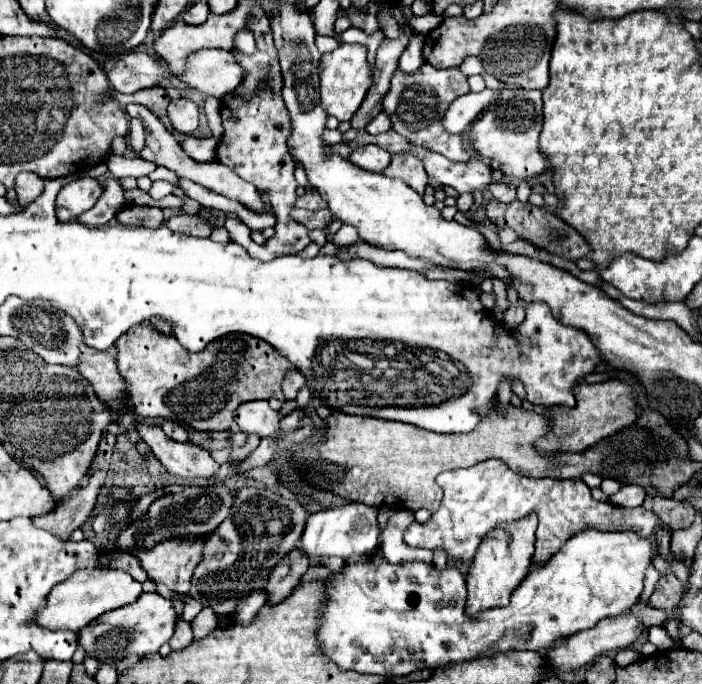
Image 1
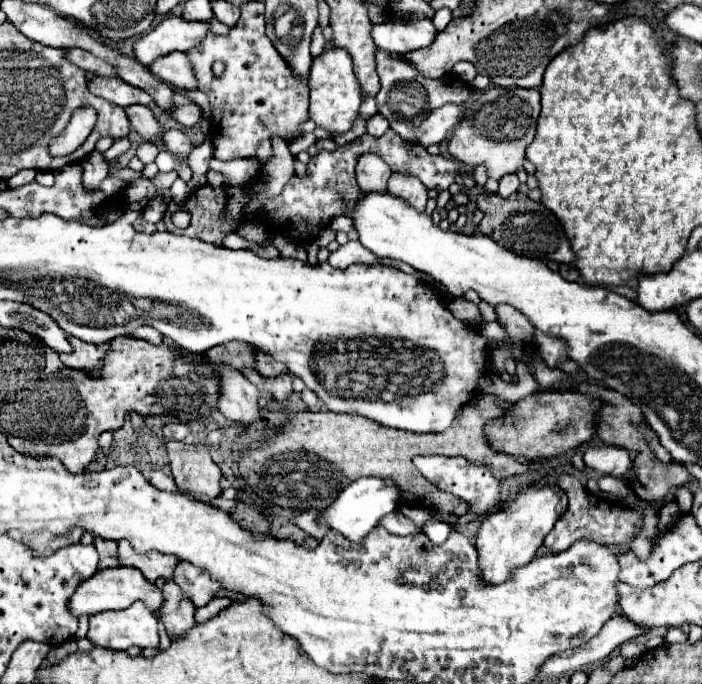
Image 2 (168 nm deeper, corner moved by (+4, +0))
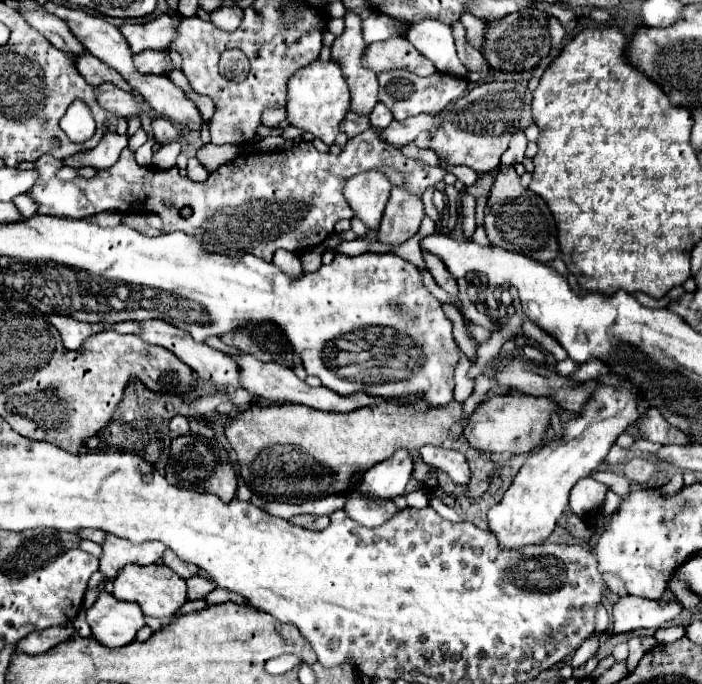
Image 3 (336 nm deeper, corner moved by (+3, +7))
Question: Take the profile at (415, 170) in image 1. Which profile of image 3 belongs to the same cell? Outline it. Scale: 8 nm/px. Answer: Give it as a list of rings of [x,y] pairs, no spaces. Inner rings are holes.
[[[394,187],[386,203],[386,211],[378,229],[378,241],[396,247],[410,239],[424,219],[422,199],[410,195],[404,187]]]

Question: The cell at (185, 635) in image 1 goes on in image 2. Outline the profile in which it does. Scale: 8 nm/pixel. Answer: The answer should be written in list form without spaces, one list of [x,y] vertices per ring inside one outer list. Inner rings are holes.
[[[175,582],[165,584],[161,590],[163,590],[163,608],[159,612],[159,620],[165,624],[169,638],[177,640],[191,626],[195,626],[195,620],[193,620],[195,606],[191,606],[191,602],[183,598],[183,592]]]

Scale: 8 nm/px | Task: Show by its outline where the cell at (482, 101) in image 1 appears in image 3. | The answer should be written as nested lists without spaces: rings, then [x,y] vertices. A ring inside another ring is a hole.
[[[418,115],[418,117],[410,117],[404,121],[392,121],[390,127],[380,131],[382,141],[386,141],[388,145],[396,145],[396,147],[404,147],[406,143],[412,143],[418,133],[422,131],[436,131],[436,117],[432,115]]]

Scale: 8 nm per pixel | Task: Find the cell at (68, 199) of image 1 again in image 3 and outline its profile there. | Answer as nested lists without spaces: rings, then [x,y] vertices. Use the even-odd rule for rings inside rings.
[[[106,133],[102,137],[102,141],[98,143],[98,147],[84,151],[84,153],[76,153],[70,155],[64,165],[68,167],[94,167],[94,169],[108,169],[112,163],[118,161],[120,151],[128,145],[128,133],[120,135],[120,133]]]

